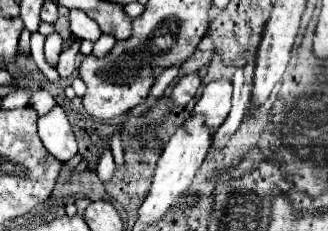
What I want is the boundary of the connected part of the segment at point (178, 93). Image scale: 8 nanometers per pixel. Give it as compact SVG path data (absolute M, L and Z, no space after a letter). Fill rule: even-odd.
M192 73L192 75L178 79L178 83L172 87L172 95L170 95L172 105L186 105L190 99L194 99L200 83L202 81L200 81L198 73Z

